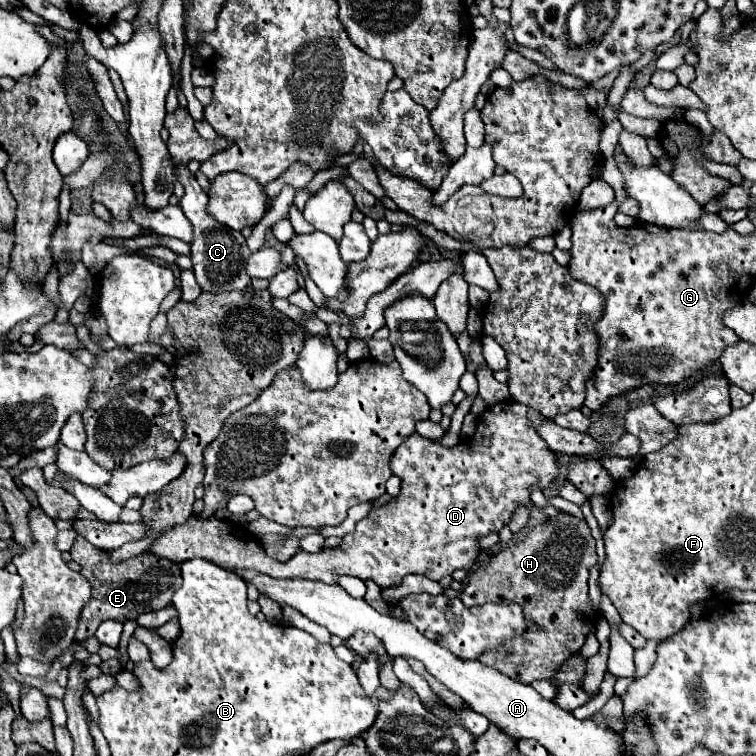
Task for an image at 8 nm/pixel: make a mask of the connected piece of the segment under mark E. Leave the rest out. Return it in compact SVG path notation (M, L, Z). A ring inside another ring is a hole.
M77 535L75 543L73 543L71 559L81 565L81 575L91 583L91 599L79 615L79 625L77 625L77 633L75 633L77 641L85 641L85 639L93 637L97 627L101 625L101 621L113 619L113 621L125 623L129 619L137 619L143 613L159 611L159 609L171 605L173 593L183 583L179 563L167 561L167 559L151 555L151 553L141 553L129 561L113 563L105 551L97 549L81 535Z

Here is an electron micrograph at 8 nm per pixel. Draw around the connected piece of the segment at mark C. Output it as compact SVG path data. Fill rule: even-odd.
M177 167L177 175L181 185L185 187L185 195L179 201L183 213L193 225L193 243L191 243L191 261L193 261L193 271L197 277L199 287L205 293L225 293L225 291L235 291L235 289L247 289L251 285L251 277L247 275L247 257L251 255L245 237L239 231L229 229L227 225L219 223L215 217L207 213L207 203L209 197L207 193L199 187L197 179L189 173L187 167Z

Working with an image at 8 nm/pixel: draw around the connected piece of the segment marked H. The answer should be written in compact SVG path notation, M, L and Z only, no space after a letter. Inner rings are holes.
M559 511L557 517L551 517L545 523L525 527L523 537L519 537L515 545L505 547L489 563L485 563L485 567L479 567L475 573L471 573L467 587L459 595L467 607L483 603L517 603L523 607L525 613L527 629L523 631L523 635L507 639L499 649L481 653L479 661L525 685L529 685L535 679L549 679L575 649L581 649L581 645L585 643L585 635L593 629L597 621L597 615L587 595L589 569L595 563L597 563L595 539L585 519Z

